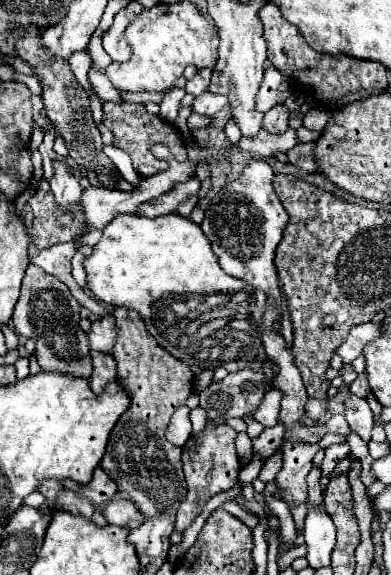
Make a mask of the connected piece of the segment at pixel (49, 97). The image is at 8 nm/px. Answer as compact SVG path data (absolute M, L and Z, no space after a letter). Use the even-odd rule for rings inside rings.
M29 30L29 34L25 34L17 42L17 54L25 62L29 62L29 66L33 66L37 70L37 74L41 78L41 86L43 86L43 100L45 100L47 118L53 122L53 126L65 138L69 156L77 162L79 168L85 168L87 172L95 172L97 180L105 188L115 188L119 184L121 174L103 152L101 132L91 118L91 108L89 108L89 100L87 100L89 96L85 94L83 86L71 74L69 64L67 62L45 62L45 58L41 58L41 30ZM33 58L37 58L37 62L33 62Z

